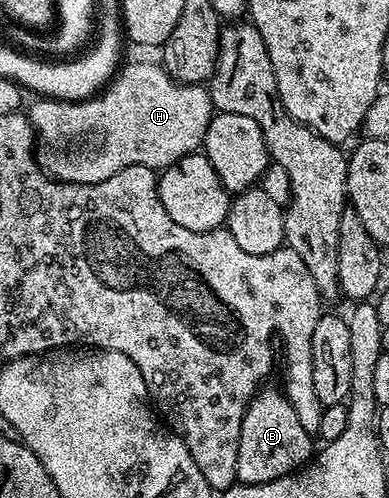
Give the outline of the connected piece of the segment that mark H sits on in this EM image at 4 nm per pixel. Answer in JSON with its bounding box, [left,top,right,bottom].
[28,62,216,184]

